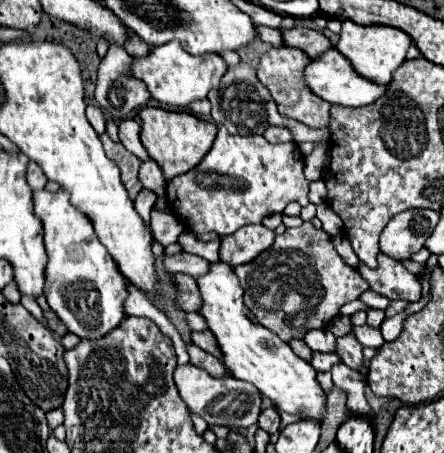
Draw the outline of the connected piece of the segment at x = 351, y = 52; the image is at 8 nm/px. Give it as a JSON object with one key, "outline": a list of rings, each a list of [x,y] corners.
{"outline":[[[342,22],[336,50],[340,50],[352,62],[360,76],[378,84],[388,84],[398,66],[406,60],[406,52],[412,44],[410,34],[404,34],[404,30],[396,30],[392,26],[356,26],[354,22]]]}

